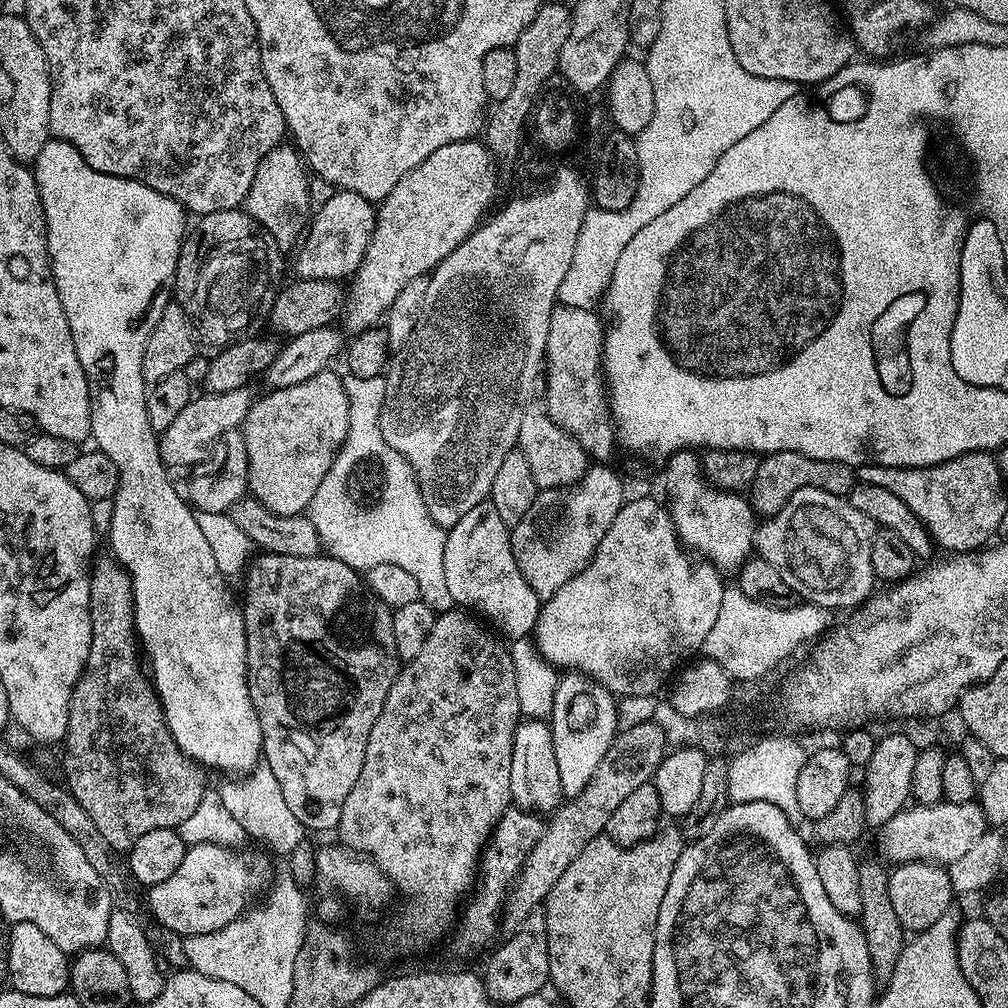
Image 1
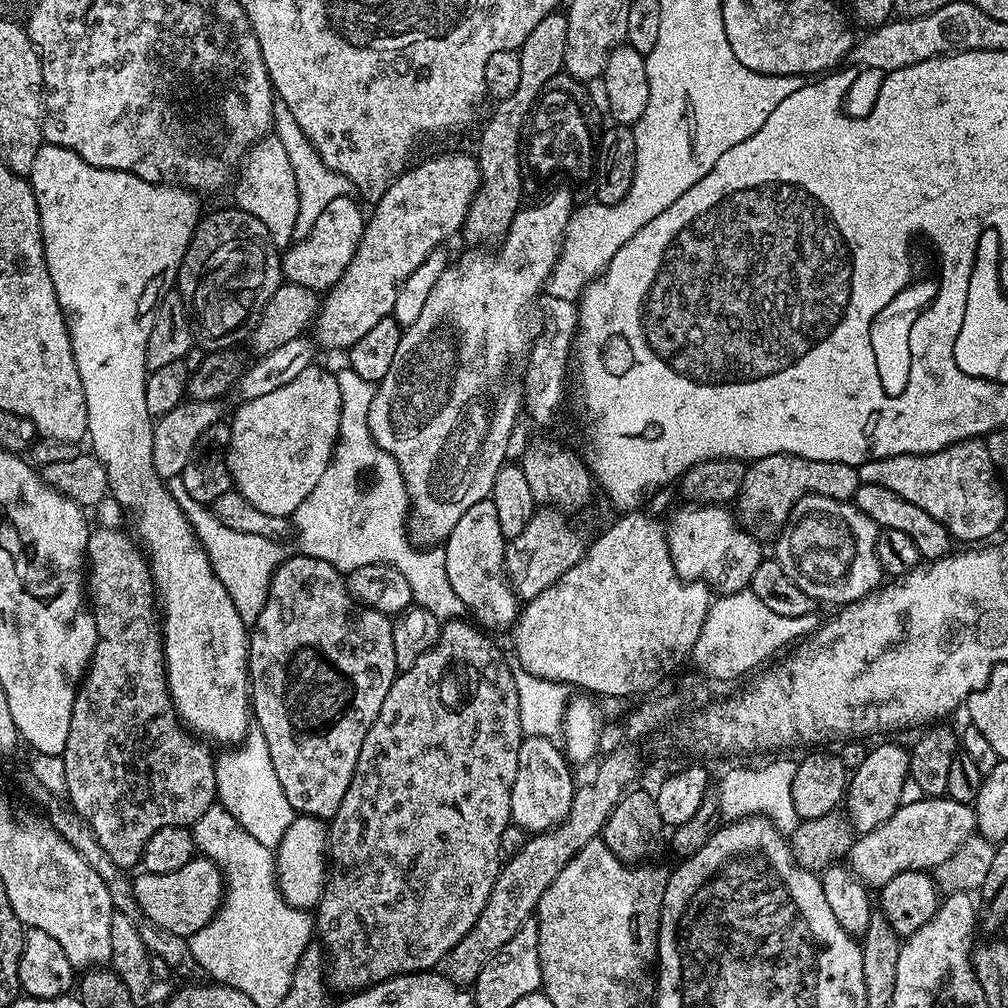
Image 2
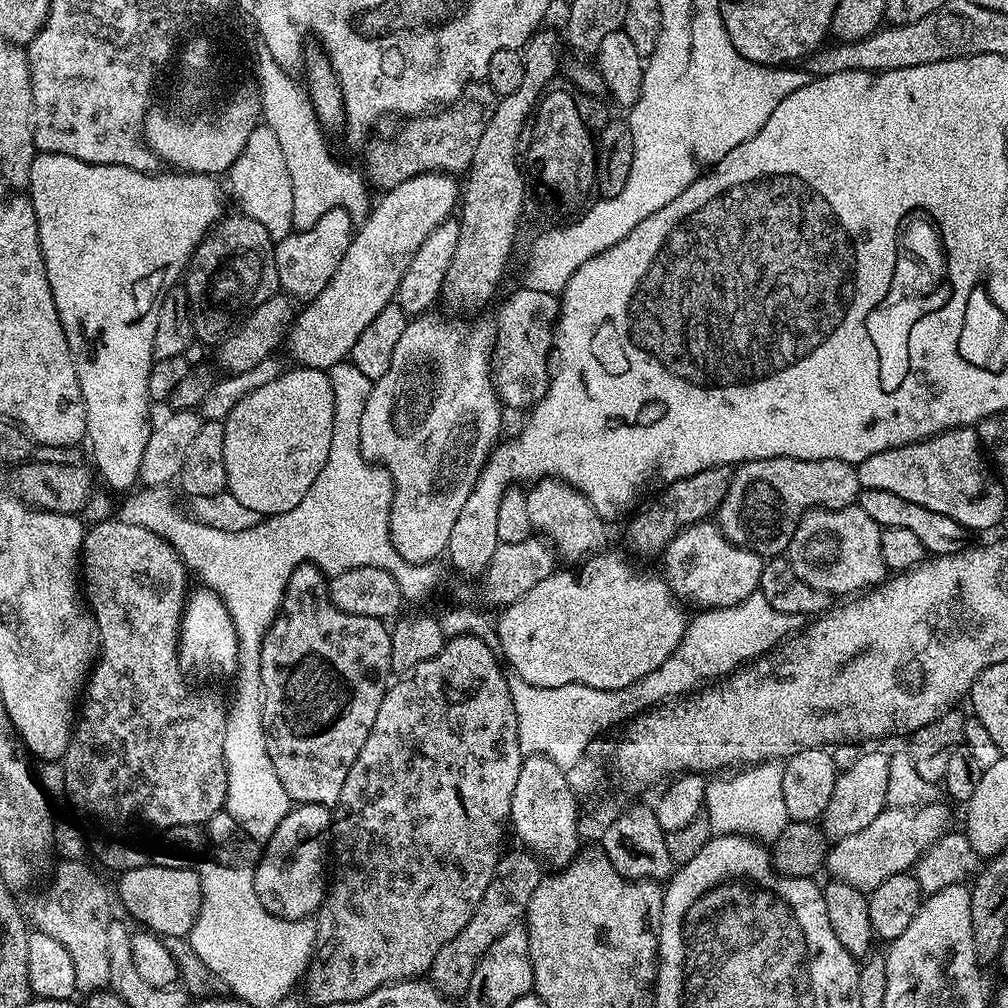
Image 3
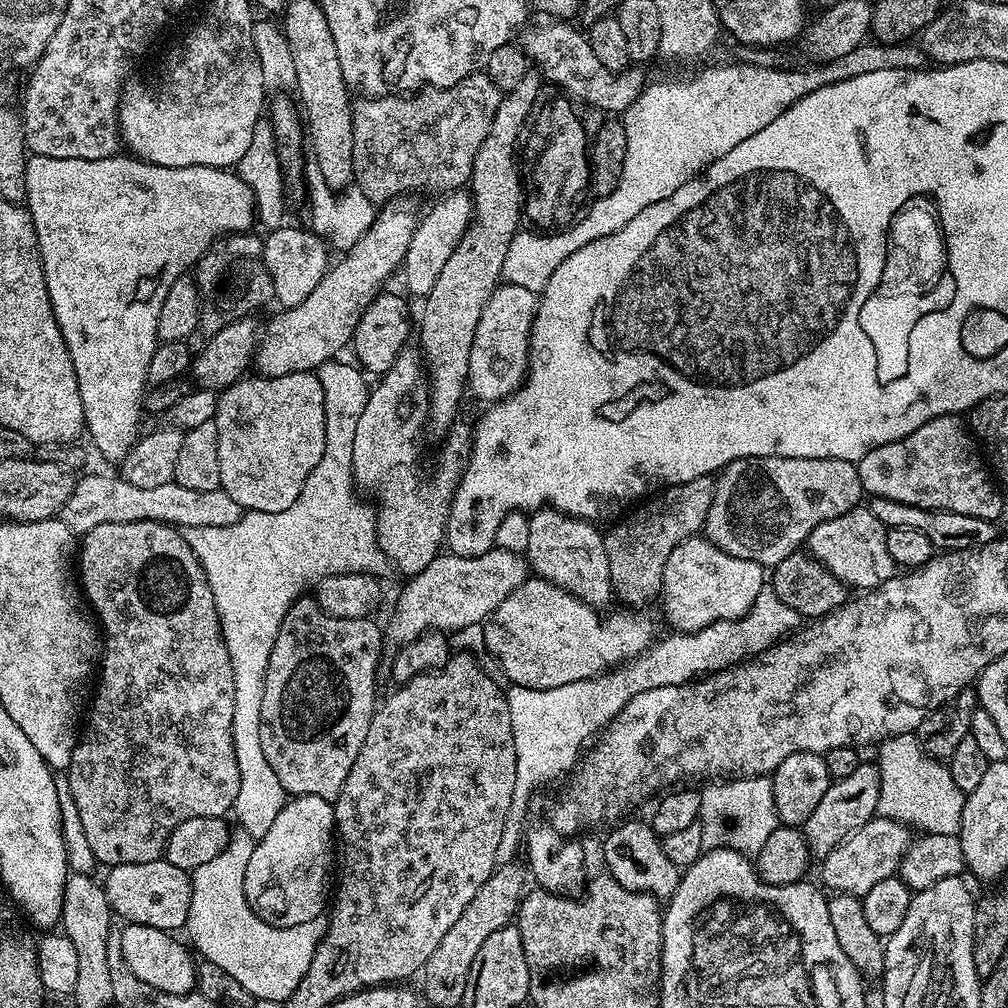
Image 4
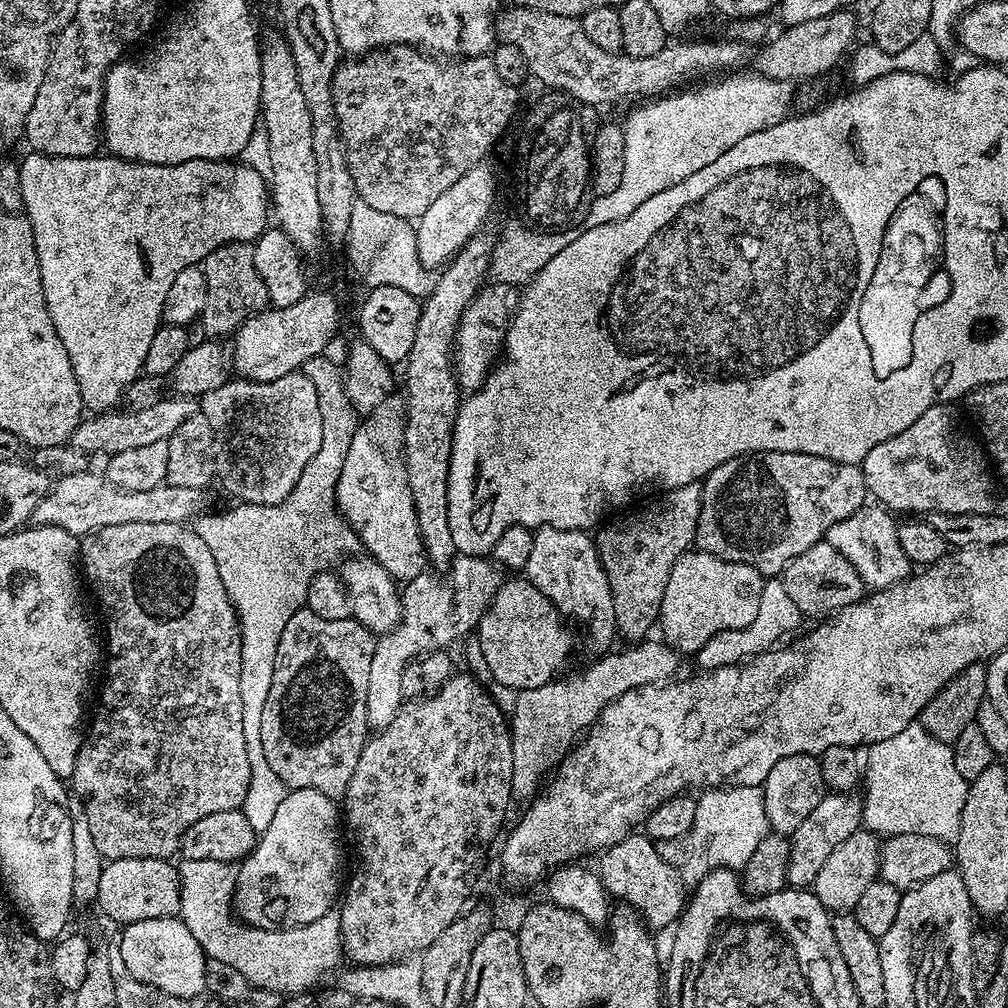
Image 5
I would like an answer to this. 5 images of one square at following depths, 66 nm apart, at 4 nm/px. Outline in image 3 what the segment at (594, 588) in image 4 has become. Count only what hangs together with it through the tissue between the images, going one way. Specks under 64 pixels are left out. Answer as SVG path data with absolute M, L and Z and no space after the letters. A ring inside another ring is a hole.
M559 478L535 481L526 498L526 510L530 510L533 529L547 537L561 561L583 562L605 547L605 520L596 513L592 503L577 488L572 488Z

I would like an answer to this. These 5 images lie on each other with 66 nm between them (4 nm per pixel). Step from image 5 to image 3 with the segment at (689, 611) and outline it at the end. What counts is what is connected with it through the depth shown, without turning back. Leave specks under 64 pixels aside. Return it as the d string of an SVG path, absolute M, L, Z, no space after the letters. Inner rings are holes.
M712 522L691 524L689 528L684 528L664 547L663 560L662 575L672 588L672 593L689 605L691 605L690 603L697 604L695 607L700 610L734 606L738 602L750 598L750 594L754 594L759 589L762 570L766 563L765 557L759 556L757 552L752 552L739 544L729 542L720 533L719 527Z

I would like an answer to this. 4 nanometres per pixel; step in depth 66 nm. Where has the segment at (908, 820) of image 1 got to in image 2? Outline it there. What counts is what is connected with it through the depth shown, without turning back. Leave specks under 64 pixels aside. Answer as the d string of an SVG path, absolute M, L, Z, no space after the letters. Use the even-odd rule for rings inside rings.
M922 798L918 802L901 804L900 809L889 820L882 822L874 830L857 835L846 853L846 864L869 889L879 890L897 874L934 870L946 858L950 858L950 854L954 854L954 850L958 850L958 846L962 846L962 842L969 840L975 832L976 809L973 805L960 804L957 800L947 798Z

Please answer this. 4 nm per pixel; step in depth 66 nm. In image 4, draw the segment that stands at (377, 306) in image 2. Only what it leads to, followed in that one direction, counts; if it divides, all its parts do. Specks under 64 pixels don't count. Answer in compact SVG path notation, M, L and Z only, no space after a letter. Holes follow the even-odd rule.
M404 202L395 206L388 206L377 215L376 220L369 226L366 234L353 248L347 249L340 261L333 263L329 267L327 274L322 278L318 286L314 286L310 298L293 308L285 308L277 311L277 316L269 322L268 328L263 329L260 343L256 346L254 364L261 377L272 377L295 372L311 372L321 366L335 361L336 356L343 348L347 349L352 342L352 336L356 333L358 322L362 314L374 297L380 295L384 284L392 275L397 275L398 269L403 265L404 255L410 246L410 242L416 233L418 223L417 213L412 213L404 205Z

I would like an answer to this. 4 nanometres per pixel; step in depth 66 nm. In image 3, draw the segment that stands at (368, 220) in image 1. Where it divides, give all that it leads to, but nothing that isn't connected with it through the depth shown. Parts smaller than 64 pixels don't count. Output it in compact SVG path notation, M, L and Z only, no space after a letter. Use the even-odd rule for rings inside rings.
M335 208L328 212L323 222L307 228L304 232L293 230L288 236L275 241L276 269L280 288L296 302L307 302L313 300L318 294L322 294L330 278L334 278L350 246L353 231L352 215L344 208Z

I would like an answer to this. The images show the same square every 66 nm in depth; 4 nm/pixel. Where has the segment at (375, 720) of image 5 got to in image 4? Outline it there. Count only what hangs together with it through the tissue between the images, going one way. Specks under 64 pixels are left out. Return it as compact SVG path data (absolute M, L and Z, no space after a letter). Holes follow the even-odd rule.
M495 546L480 556L441 554L434 562L430 562L430 566L426 566L426 570L422 570L407 581L408 585L405 586L404 593L396 600L396 609L392 612L392 621L389 622L388 628L386 624L387 643L391 647L393 644L393 649L399 650L429 630L445 634L456 631L459 633L475 624L484 624L492 615L492 611L502 602L506 602L509 594L518 590L518 586L522 586L522 582L529 579L529 576L529 561L521 553L502 550Z

